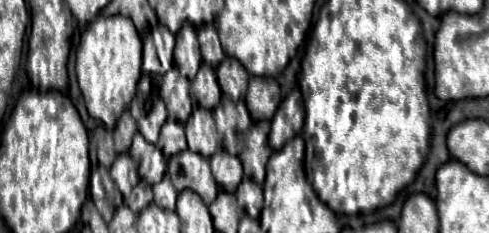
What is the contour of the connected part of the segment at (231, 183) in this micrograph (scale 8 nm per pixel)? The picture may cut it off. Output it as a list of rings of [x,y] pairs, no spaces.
[[[217,151],[209,161],[211,161],[211,171],[217,185],[223,191],[233,193],[243,179],[243,167],[241,167],[239,157],[229,155],[227,151]]]

